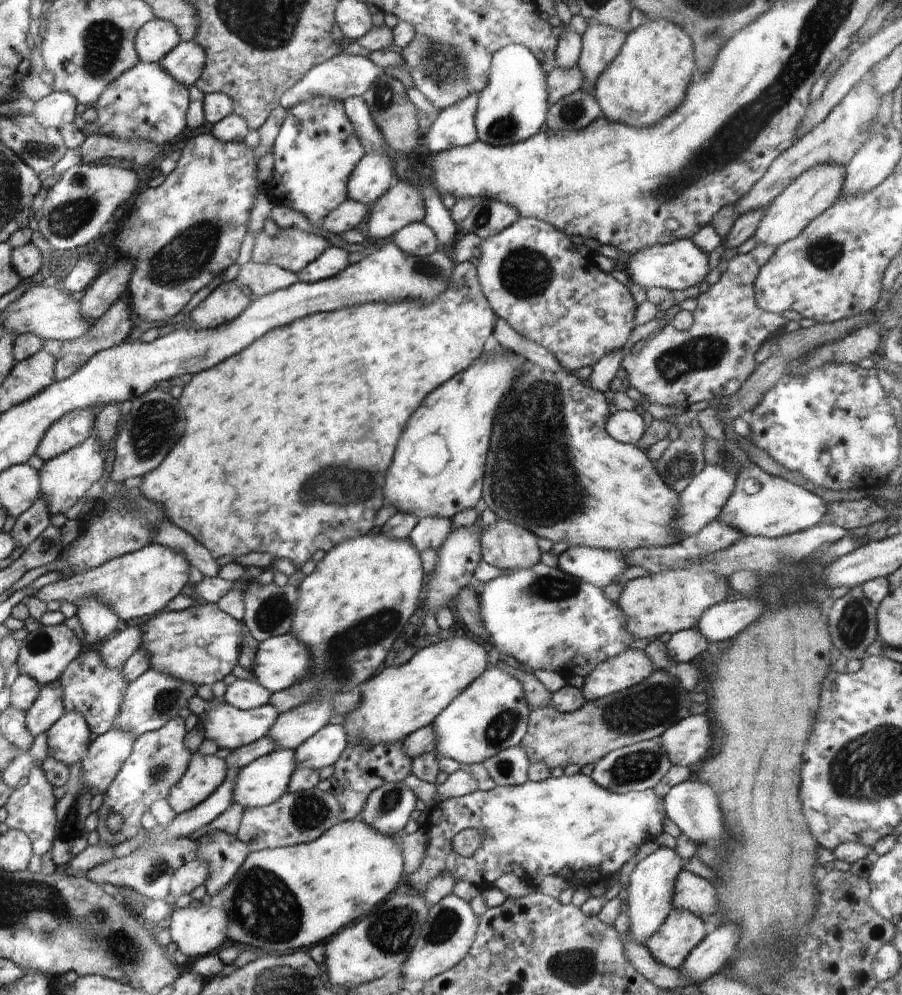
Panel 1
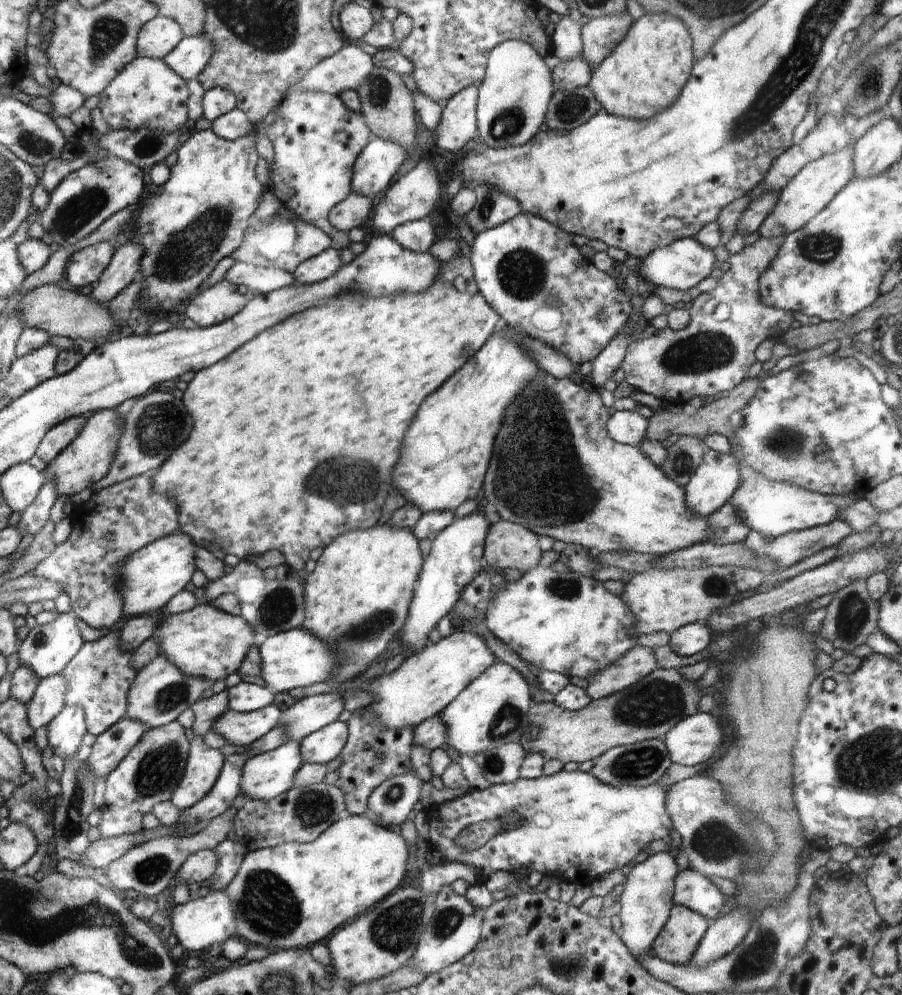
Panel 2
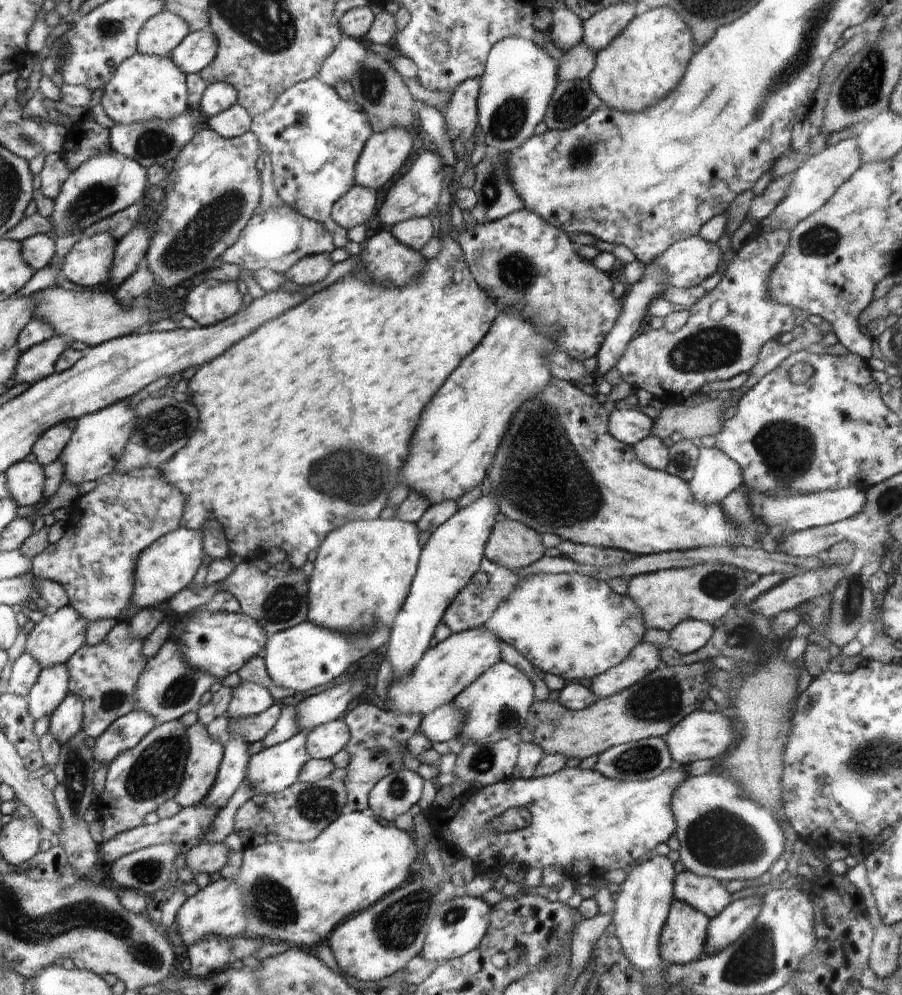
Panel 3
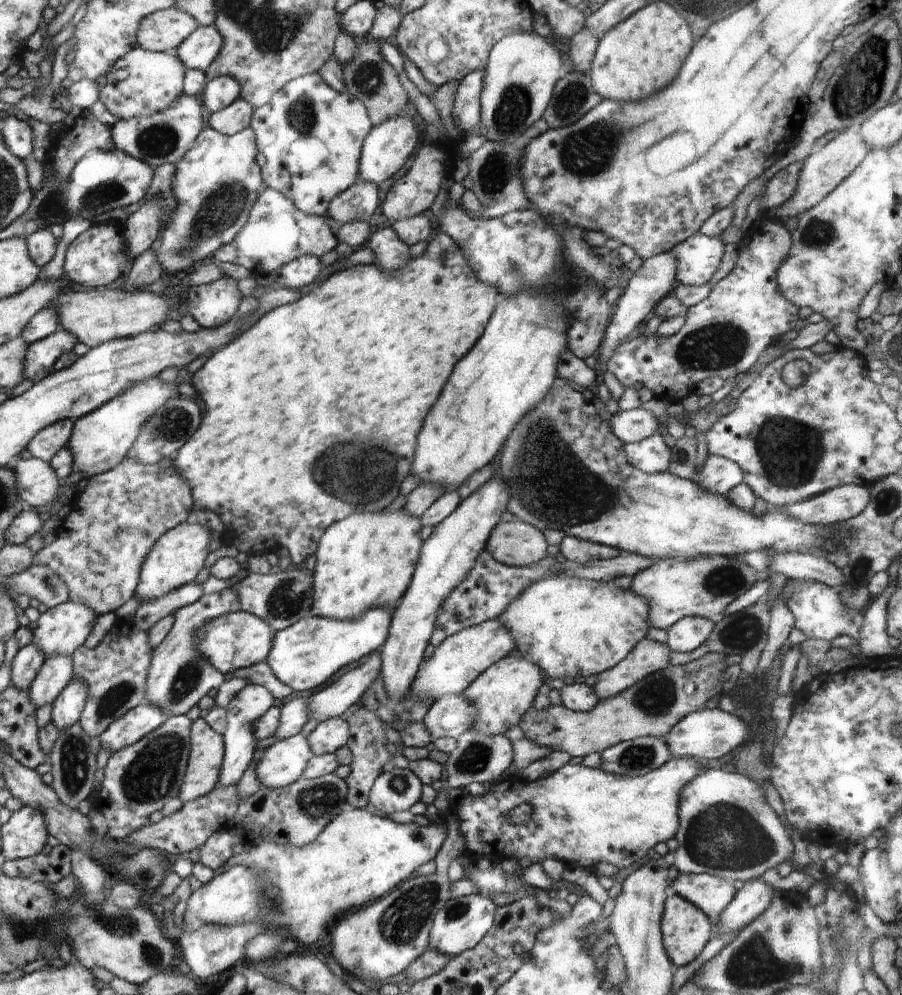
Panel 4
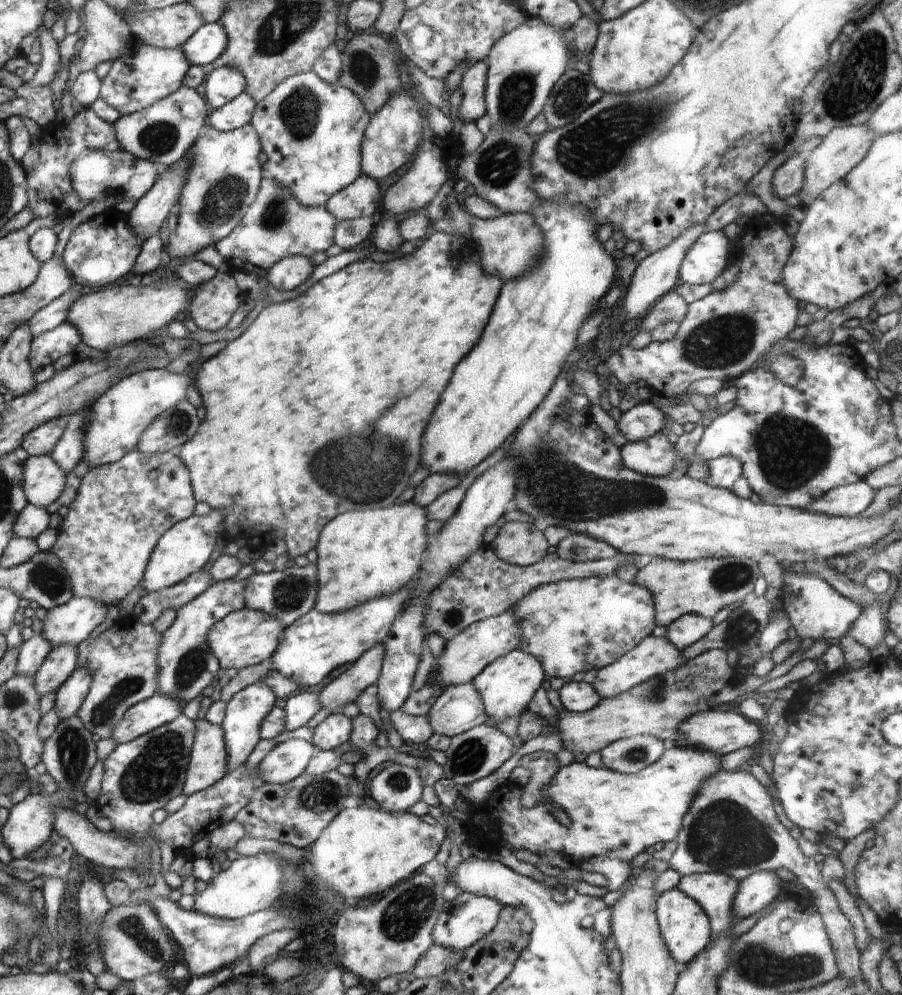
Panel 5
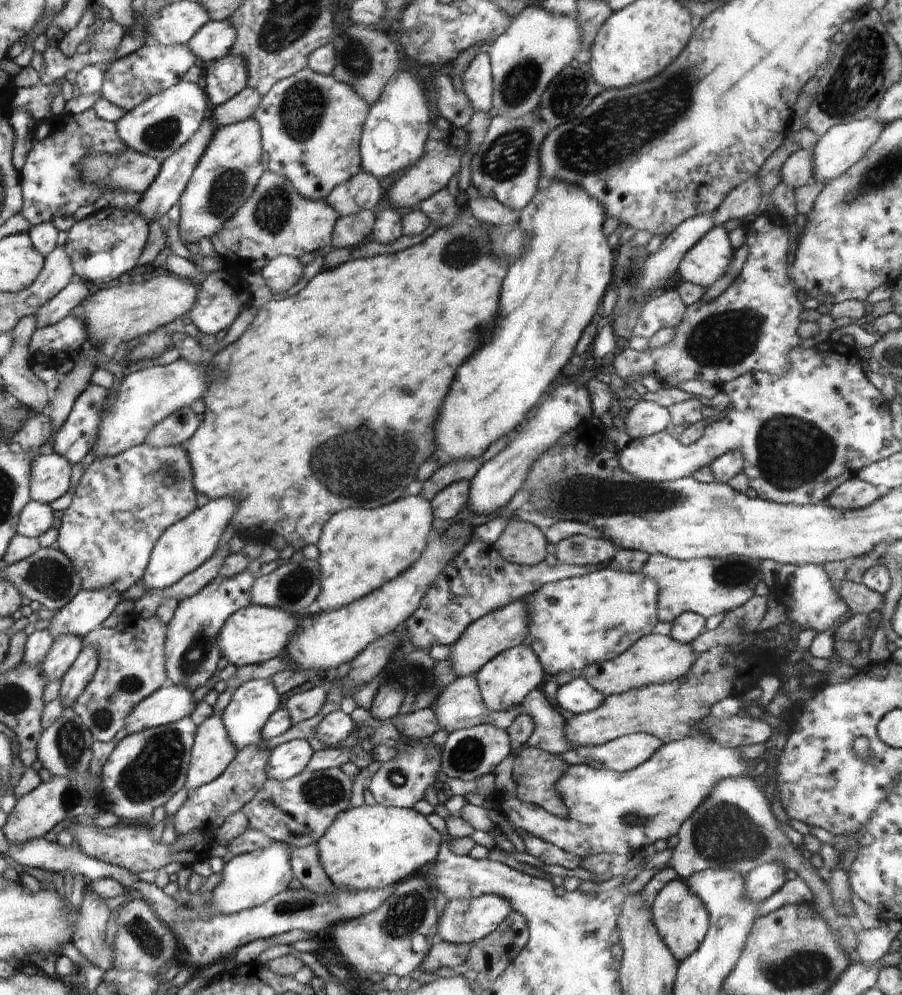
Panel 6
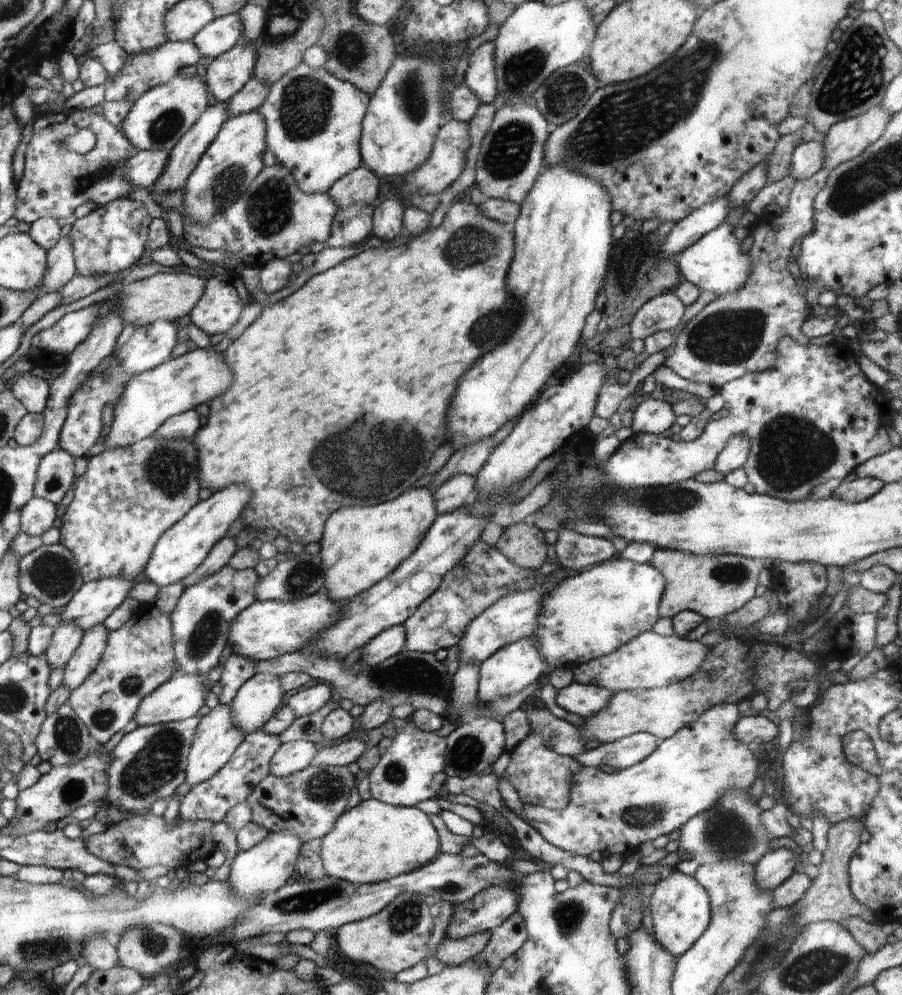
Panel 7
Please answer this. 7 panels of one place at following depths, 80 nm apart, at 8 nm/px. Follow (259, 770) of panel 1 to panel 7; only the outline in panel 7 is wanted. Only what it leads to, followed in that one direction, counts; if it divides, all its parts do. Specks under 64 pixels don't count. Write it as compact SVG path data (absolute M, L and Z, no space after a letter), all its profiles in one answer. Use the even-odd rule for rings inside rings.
M308 740L282 743L270 762L270 773L286 777L310 766L318 750Z

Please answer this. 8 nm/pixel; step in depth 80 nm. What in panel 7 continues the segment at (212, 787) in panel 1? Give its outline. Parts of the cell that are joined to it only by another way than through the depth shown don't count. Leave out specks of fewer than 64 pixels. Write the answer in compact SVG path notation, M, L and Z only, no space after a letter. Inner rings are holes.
M218 704L200 722L198 731L195 733L194 743L191 745L188 756L187 780L190 786L204 783L212 779L228 760L232 759L232 754L244 740L244 734L232 724L232 708L226 704Z

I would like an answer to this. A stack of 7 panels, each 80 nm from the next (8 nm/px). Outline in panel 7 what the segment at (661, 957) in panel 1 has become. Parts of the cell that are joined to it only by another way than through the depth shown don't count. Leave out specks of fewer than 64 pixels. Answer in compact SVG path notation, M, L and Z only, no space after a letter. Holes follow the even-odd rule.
M675 868L655 886L656 890L650 900L650 914L654 923L653 937L668 953L678 958L708 929L711 920L710 898L704 886L698 884L694 876L686 876Z

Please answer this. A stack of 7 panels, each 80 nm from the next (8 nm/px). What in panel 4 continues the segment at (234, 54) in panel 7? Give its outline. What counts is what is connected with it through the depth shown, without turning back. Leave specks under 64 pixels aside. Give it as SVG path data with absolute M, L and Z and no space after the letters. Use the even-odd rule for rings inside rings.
M222 75L207 81L200 98L204 100L204 106L213 113L226 108L239 96L240 87L238 81L234 80L233 77Z

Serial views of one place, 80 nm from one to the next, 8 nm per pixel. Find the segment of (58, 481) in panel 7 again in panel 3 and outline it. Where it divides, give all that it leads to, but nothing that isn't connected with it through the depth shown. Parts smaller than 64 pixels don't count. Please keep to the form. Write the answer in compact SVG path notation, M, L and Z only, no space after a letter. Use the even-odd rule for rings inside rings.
M24 459L3 474L6 477L7 491L19 506L34 506L43 499L46 487L46 473L38 462Z

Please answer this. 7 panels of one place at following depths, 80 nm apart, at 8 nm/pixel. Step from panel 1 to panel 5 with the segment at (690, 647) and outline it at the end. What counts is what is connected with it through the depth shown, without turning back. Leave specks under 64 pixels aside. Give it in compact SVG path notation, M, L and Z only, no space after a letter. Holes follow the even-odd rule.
M685 614L667 626L666 638L679 650L705 637L713 627L711 619L705 616Z

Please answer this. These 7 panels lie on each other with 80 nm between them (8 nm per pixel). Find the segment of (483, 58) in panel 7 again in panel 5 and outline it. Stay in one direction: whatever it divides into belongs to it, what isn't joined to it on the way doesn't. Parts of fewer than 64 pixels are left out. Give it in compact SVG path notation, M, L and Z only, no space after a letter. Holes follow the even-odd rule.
M487 61L475 62L464 71L461 80L462 102L459 116L466 122L477 122L486 112L485 90L488 78Z

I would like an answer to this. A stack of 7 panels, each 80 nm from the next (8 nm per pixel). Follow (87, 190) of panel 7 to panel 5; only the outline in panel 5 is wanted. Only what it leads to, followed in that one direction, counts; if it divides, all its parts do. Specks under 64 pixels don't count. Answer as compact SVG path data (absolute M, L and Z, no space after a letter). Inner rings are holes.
M90 107L76 112L76 118L68 124L54 120L51 125L57 131L53 138L42 140L39 164L28 173L28 204L34 217L55 214L68 220L70 215L89 204L72 188L70 168L73 160L85 151L115 151L121 146L116 138L114 125L104 122Z

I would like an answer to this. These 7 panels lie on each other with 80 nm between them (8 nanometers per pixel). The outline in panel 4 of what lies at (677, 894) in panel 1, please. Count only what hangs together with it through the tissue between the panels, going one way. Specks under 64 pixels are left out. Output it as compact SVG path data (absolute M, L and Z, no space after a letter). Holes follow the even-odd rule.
M680 873L668 885L668 893L684 897L711 920L714 926L720 913L731 903L736 892L733 883L708 873Z

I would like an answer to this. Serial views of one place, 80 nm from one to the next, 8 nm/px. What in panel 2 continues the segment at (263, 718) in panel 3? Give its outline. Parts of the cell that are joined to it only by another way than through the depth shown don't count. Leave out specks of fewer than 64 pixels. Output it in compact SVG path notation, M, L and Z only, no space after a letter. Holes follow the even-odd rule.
M274 703L247 713L241 713L228 708L217 719L214 719L213 729L216 733L224 737L227 744L248 747L255 740L262 738L267 732L270 732L270 729L273 729L279 723L282 713L280 708L276 707Z

